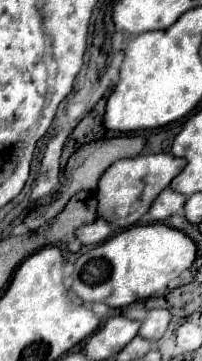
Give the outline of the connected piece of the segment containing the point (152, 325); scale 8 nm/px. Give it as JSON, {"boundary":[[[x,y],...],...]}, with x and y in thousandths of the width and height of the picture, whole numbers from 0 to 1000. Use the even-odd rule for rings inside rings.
{"boundary":[[[743,856],[723,884],[703,889],[703,906],[693,906],[683,928],[723,934],[723,939],[752,939],[752,945],[782,945],[812,928],[832,895],[842,895],[842,878],[851,873],[842,873],[832,856]]]}

